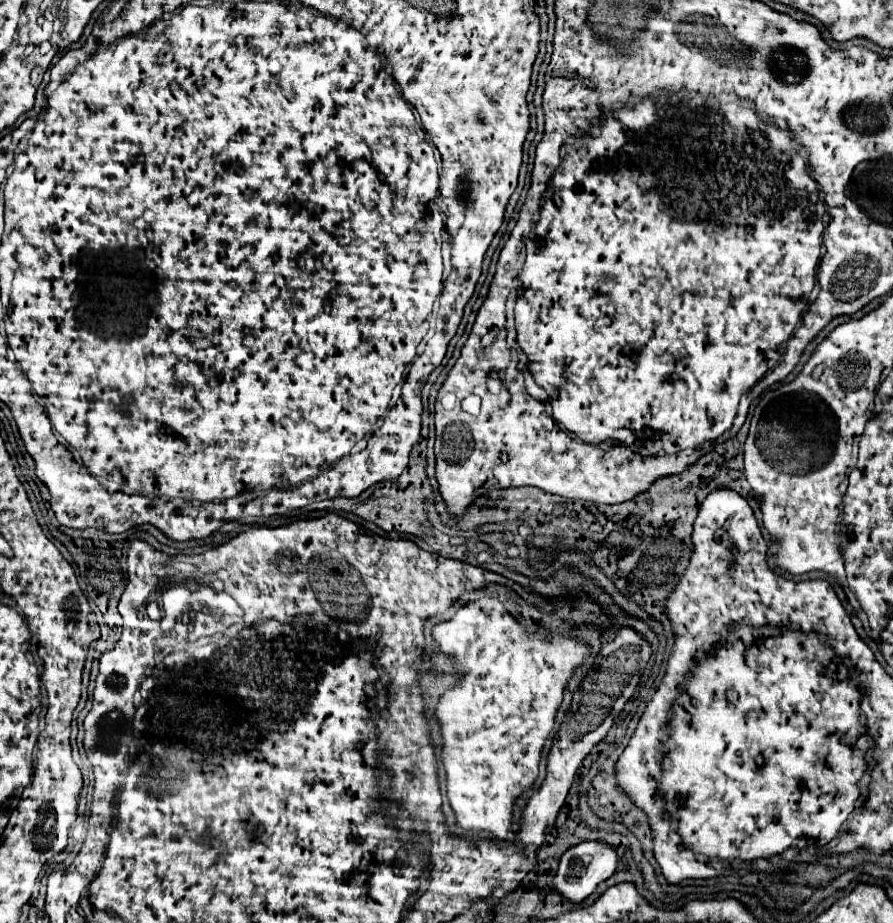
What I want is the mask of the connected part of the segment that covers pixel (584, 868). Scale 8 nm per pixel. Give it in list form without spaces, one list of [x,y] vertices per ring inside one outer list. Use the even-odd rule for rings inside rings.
[[[581,842],[573,848],[569,848],[561,860],[559,868],[555,872],[551,888],[567,902],[571,904],[581,904],[601,882],[605,882],[617,868],[617,854],[613,848],[599,844],[599,842]]]

